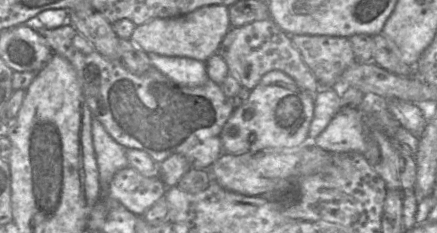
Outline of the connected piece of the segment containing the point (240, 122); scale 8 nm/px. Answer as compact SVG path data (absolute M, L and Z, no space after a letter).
M279 70L266 73L250 91L248 99L235 108L220 133L222 151L240 155L266 148L292 148L308 141L314 112L314 96L301 89L287 74Z

